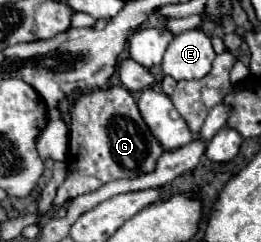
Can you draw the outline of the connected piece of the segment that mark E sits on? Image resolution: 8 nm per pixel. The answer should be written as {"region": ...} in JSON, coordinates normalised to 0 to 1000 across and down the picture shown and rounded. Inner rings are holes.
{"region":[[[747,116],[663,157],[625,231],[617,281],[670,331],[755,331],[801,306],[824,231],[808,157],[778,124]]]}

